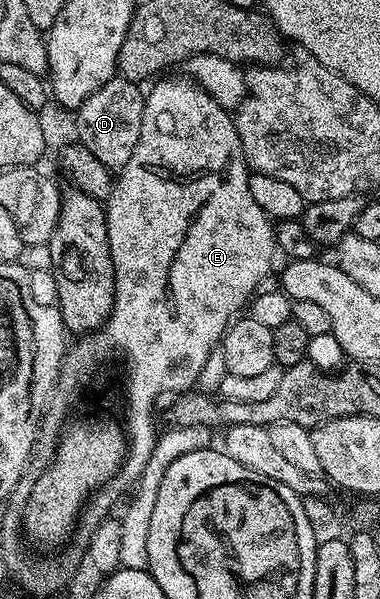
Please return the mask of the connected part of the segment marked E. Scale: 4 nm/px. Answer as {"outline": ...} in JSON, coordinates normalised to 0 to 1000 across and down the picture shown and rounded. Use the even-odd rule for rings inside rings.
{"outline":[[[413,135],[397,152],[387,152],[379,165],[379,185],[374,187],[374,220],[363,227],[363,240],[353,247],[353,260],[342,260],[342,274],[332,274],[326,284],[313,285],[311,295],[303,299],[295,324],[279,334],[279,362],[284,367],[284,406],[289,407],[289,427],[300,441],[300,508],[295,518],[284,524],[279,539],[279,558],[303,559],[316,573],[324,573],[326,583],[347,584],[353,594],[374,594],[374,584],[458,584],[458,588],[395,588],[400,594],[511,594],[511,608],[532,608],[532,601],[542,601],[537,594],[555,594],[566,584],[582,576],[595,546],[634,523],[632,518],[655,509],[658,499],[666,496],[668,486],[687,476],[684,469],[703,461],[716,451],[716,429],[729,429],[726,416],[726,387],[721,382],[718,366],[705,362],[700,354],[689,354],[689,347],[679,347],[679,339],[668,336],[668,327],[658,327],[658,307],[653,294],[658,279],[647,265],[642,265],[642,249],[637,247],[637,234],[621,219],[621,207],[613,192],[592,184],[587,177],[574,174],[574,167],[563,167],[550,157],[513,140],[484,137],[421,137]]]}

